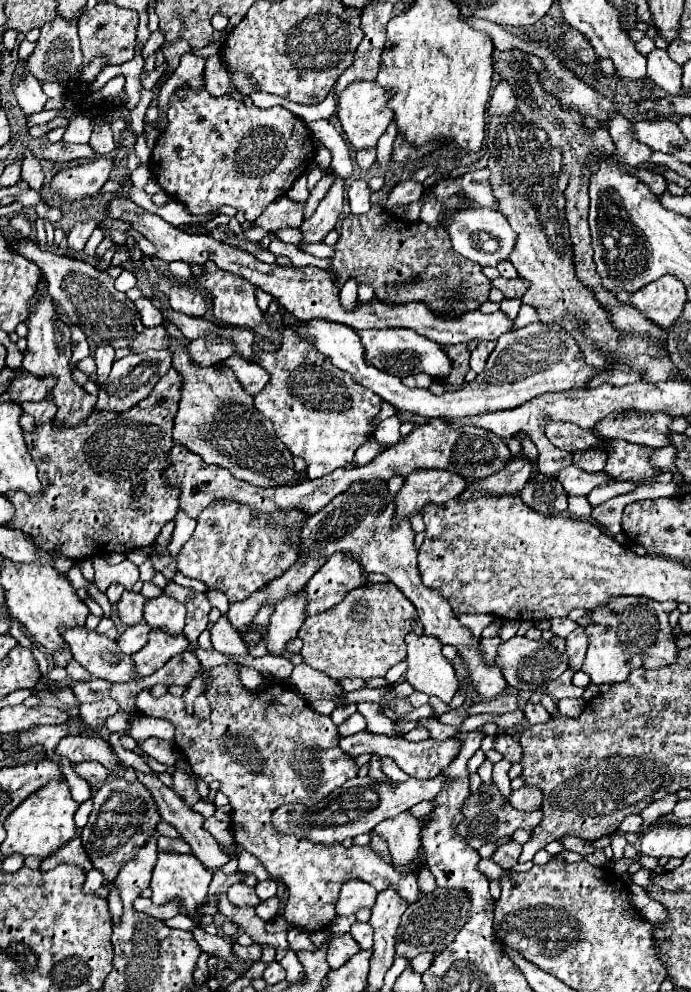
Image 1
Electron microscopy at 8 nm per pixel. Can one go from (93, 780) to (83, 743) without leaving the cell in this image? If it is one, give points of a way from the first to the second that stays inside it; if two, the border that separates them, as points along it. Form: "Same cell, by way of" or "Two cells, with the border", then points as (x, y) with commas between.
Two cells, with the border (73, 765), (81, 764), (85, 761), (93, 761), (95, 763), (102, 764), (102, 766), (105, 766), (109, 771)

